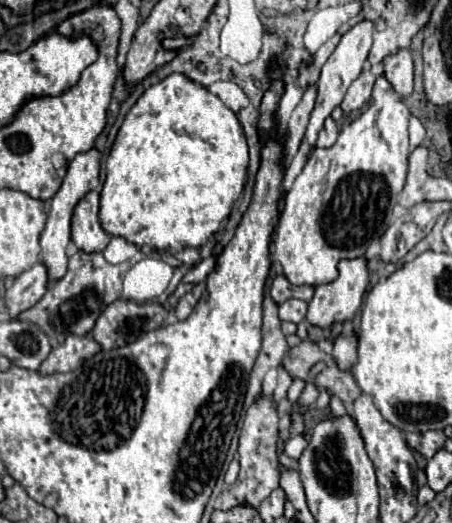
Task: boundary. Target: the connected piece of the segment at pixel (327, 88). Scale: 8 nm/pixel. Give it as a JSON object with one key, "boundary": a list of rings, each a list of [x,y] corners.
{"boundary":[[[362,20],[358,22],[356,26],[352,26],[346,34],[342,34],[336,50],[332,52],[332,56],[326,60],[322,72],[320,72],[320,80],[318,80],[318,98],[316,98],[316,106],[314,106],[314,112],[310,116],[310,122],[308,122],[308,128],[306,128],[306,138],[308,142],[314,146],[316,138],[318,138],[318,132],[322,130],[324,126],[324,120],[330,116],[330,112],[342,102],[348,86],[358,78],[358,74],[362,72],[362,66],[364,66],[364,60],[368,58],[368,50],[372,46],[372,32],[374,32],[374,24],[370,20]]]}

